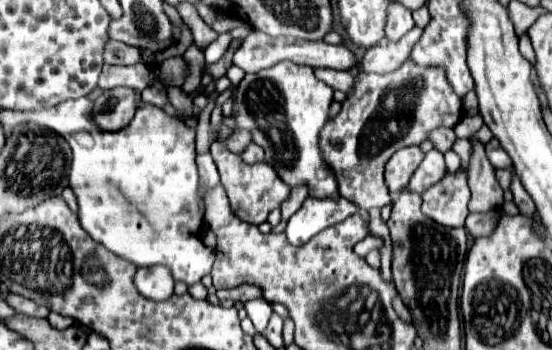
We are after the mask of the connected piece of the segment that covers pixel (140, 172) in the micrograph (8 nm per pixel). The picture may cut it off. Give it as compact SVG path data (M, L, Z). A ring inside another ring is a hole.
M77 98L61 102L59 106L53 106L49 110L23 112L23 122L35 122L37 126L55 132L69 142L73 150L69 186L77 196L79 222L83 230L109 252L133 262L137 268L149 268L159 264L171 270L175 282L185 282L187 286L199 282L205 274L211 272L215 252L207 248L201 240L205 208L199 194L201 188L195 166L197 132L185 126L175 116L167 116L161 108L151 104L137 108L133 120L125 128L117 132L107 132L99 130L99 126L91 122L91 110L91 98Z

